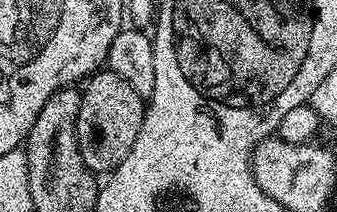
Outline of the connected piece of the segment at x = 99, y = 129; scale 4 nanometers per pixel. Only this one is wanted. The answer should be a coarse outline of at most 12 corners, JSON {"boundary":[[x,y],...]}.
{"boundary":[[113,70],[83,83],[76,139],[107,175],[134,148],[145,99]]}

